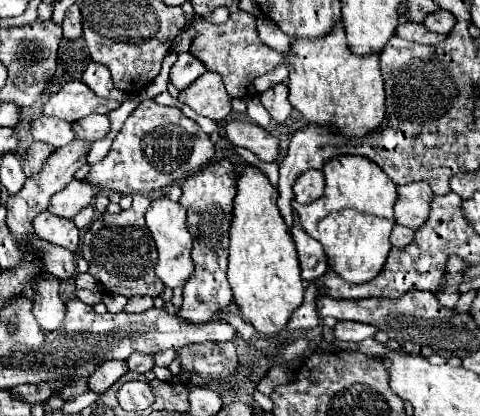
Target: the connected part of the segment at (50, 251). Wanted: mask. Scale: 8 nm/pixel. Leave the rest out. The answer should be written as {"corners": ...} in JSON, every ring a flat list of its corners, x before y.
{"corners":[[42,238,30,240,30,248,34,248,34,252,38,252,38,256,42,256,42,264,46,264,46,270,50,274,58,276,60,280,68,280,74,276,74,272,76,272,74,254,66,252,66,248,54,246]]}

